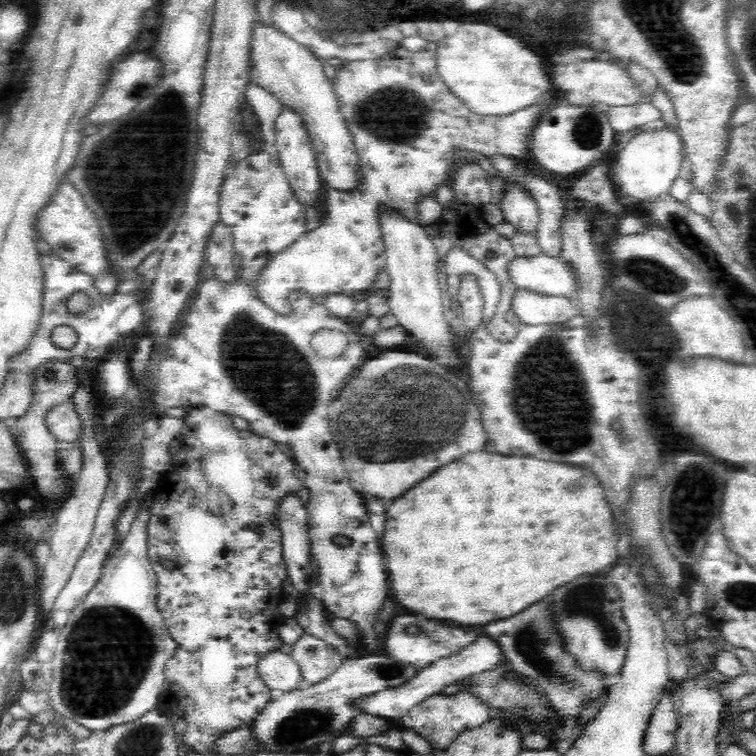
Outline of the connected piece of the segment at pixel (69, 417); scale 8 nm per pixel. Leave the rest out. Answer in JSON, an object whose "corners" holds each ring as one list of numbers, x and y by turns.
{"corners":[[70,404,52,406,44,420,50,432,56,436,56,440,68,446,78,444,80,434,82,434,82,420,80,420,80,414]]}

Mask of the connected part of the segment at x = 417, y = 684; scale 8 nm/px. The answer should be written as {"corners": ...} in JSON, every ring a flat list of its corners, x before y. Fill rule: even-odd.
{"corners":[[478,636,472,644,468,644,466,648,462,648,458,654,448,656,448,658,442,658,442,660,434,662,432,666,426,666,424,670,420,670,406,684,396,686,396,688,390,688,390,690,384,690,384,692,378,692,378,694,370,694,370,696,364,696,364,698,356,700,354,708,358,712,364,710,364,714,374,714,376,718,382,718,382,720,388,720,388,722,400,726,400,720,406,716,406,712,410,708,418,706,420,702,424,702,426,698,440,694,450,684,458,684,464,678,470,678,470,676,480,674,480,672,488,672,488,670,492,670,492,668,496,668,500,664,506,664,504,650,500,650,500,644,494,642,492,638]]}

